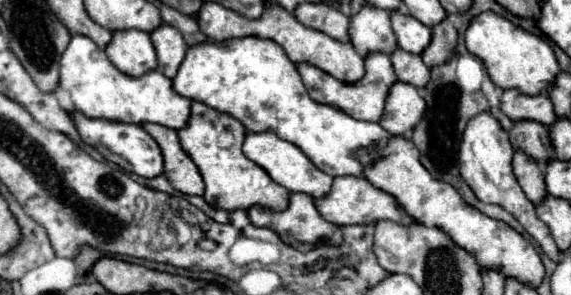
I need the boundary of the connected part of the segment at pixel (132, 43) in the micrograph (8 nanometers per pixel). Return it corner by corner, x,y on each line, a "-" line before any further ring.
114,31
106,45
106,55
122,73
132,77
140,77
142,73
156,69
154,45
150,45
150,35
146,31

